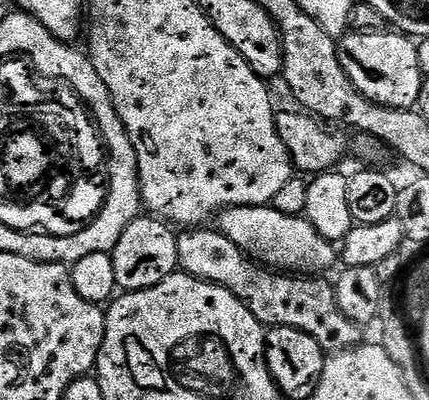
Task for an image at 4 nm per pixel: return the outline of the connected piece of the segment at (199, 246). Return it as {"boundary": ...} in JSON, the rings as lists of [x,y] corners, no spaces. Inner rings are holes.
{"boundary":[[[192,228],[179,233],[177,256],[183,273],[228,288],[228,292],[239,298],[263,327],[287,326],[308,332],[308,336],[316,339],[327,355],[352,350],[363,341],[363,327],[357,326],[348,320],[348,316],[344,316],[344,312],[340,312],[340,304],[336,304],[334,282],[329,277],[275,272],[253,258],[247,258],[243,250],[228,240],[228,236],[214,228]]]}

